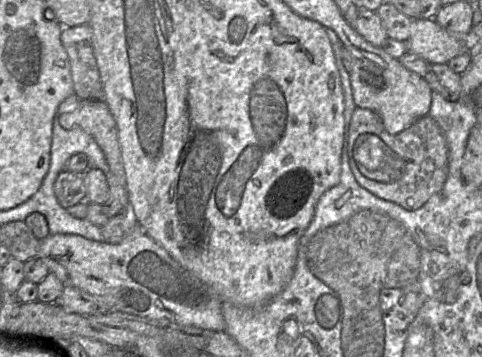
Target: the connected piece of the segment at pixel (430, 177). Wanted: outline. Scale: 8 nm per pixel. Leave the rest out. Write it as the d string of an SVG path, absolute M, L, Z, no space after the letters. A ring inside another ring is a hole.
M356 107L349 126L348 157L360 186L406 210L425 204L443 188L448 175L448 145L440 126L429 115L397 134L390 134L375 112Z

